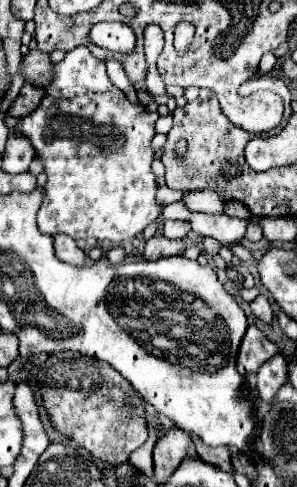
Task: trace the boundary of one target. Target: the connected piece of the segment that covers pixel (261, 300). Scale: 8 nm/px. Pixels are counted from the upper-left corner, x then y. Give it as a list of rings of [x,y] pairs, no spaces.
[[[258,295],[258,297],[250,303],[250,307],[252,307],[252,313],[254,313],[258,319],[262,319],[264,323],[272,323],[274,311],[272,311],[266,295]]]

